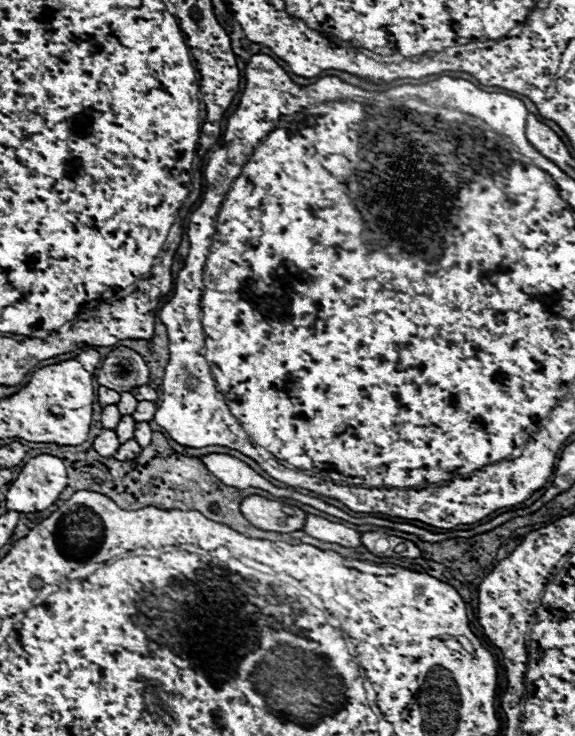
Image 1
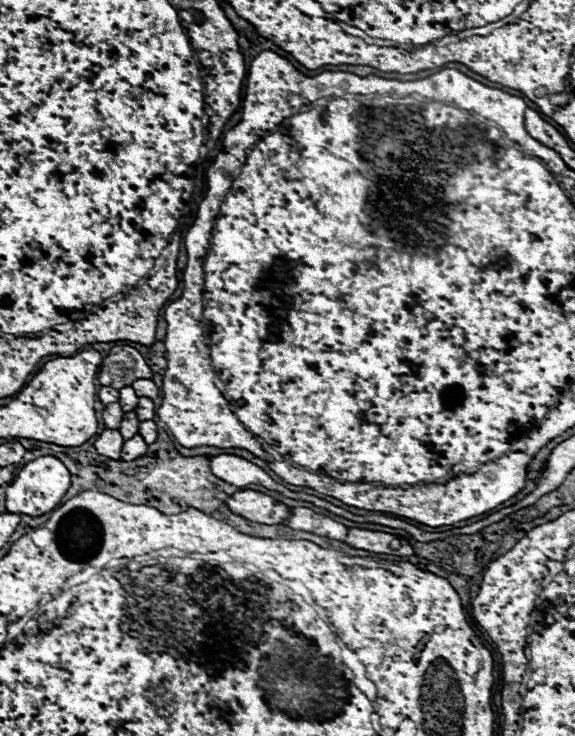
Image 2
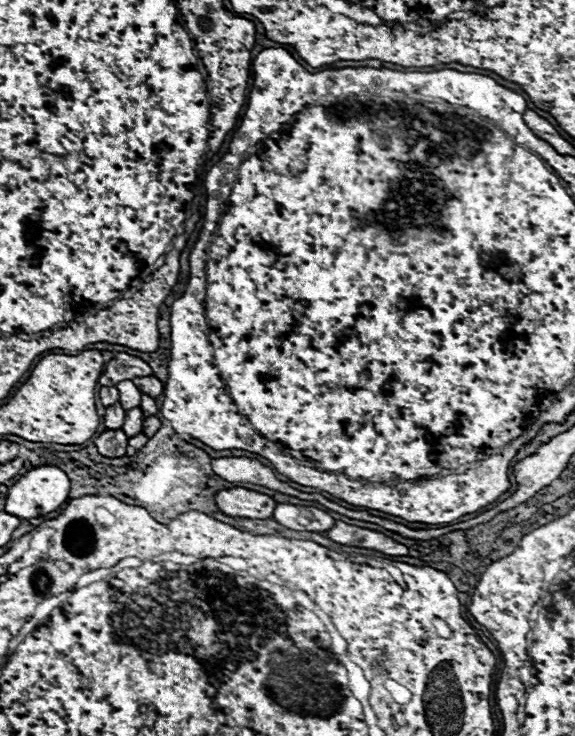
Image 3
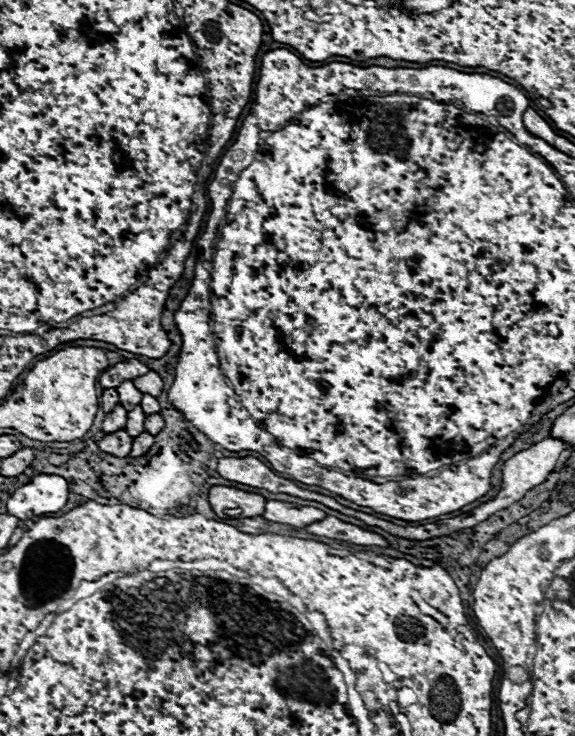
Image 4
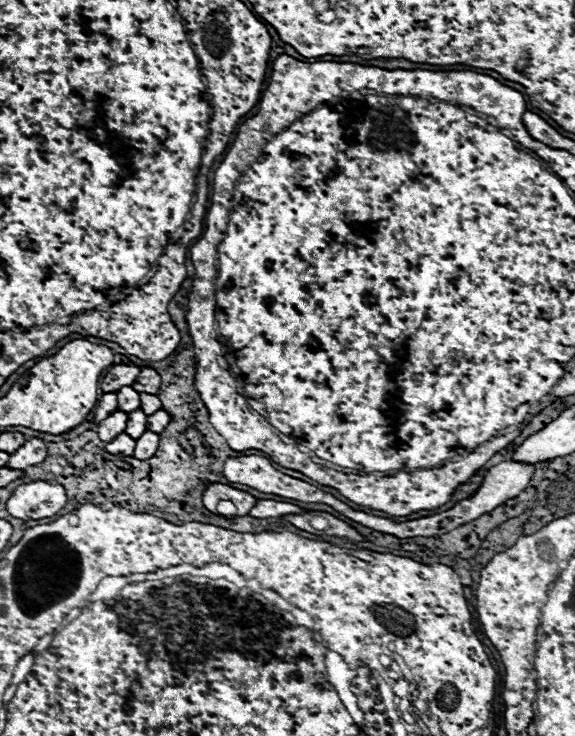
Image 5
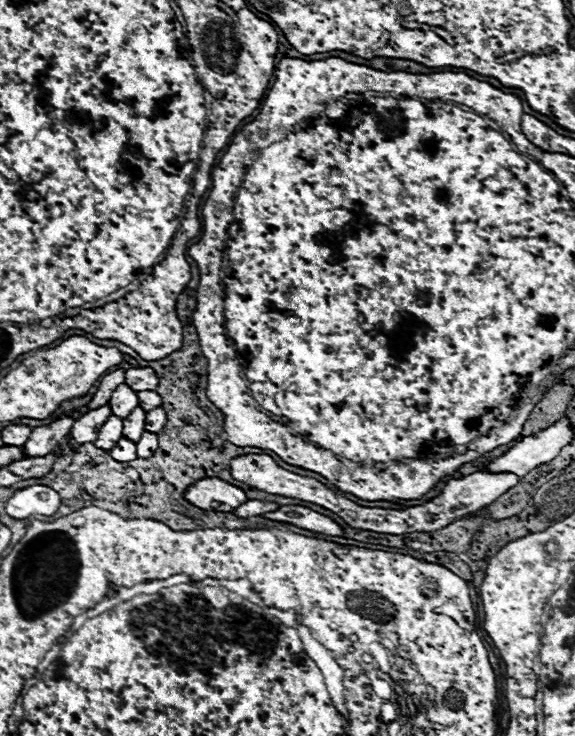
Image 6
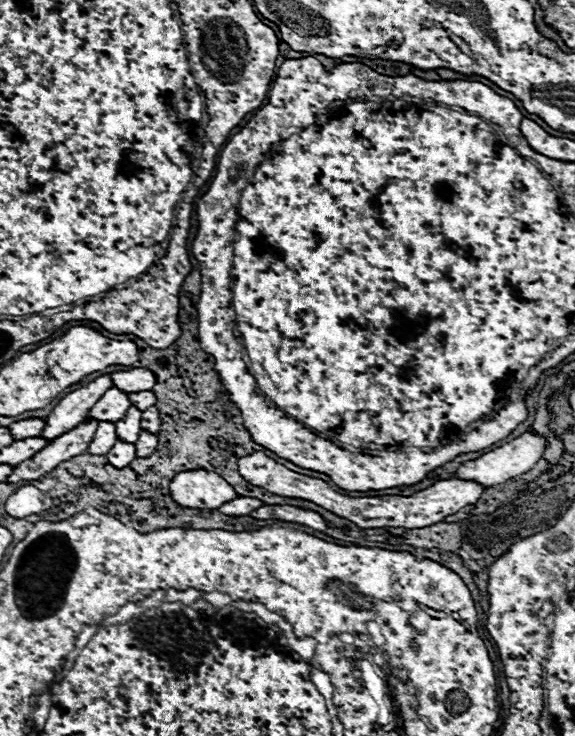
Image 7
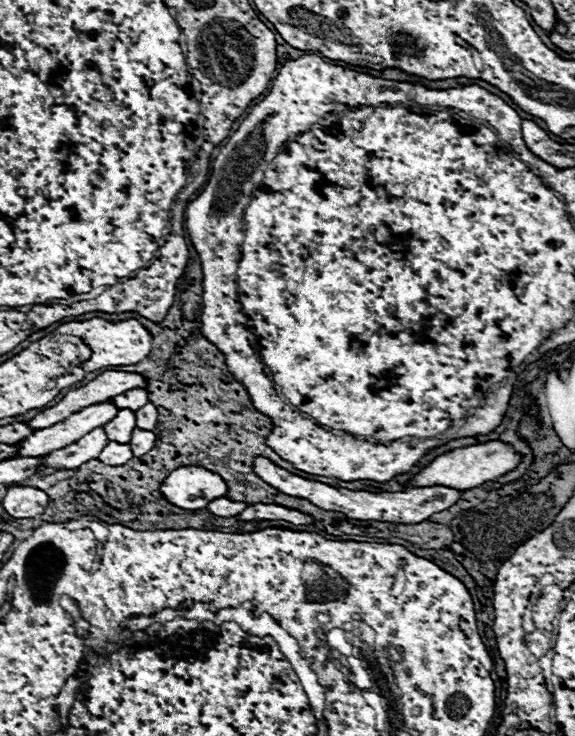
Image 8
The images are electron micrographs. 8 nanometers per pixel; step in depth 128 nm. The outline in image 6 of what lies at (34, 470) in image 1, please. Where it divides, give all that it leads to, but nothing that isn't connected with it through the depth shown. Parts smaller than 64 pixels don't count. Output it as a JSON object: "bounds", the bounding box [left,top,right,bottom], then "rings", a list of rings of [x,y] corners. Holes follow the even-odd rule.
{"bounds":[6,484,60,520],"rings":[[[34,484],[14,492],[14,496],[6,504],[6,512],[16,520],[24,520],[32,514],[50,516],[58,510],[58,506],[60,506],[60,496],[50,486]]]}

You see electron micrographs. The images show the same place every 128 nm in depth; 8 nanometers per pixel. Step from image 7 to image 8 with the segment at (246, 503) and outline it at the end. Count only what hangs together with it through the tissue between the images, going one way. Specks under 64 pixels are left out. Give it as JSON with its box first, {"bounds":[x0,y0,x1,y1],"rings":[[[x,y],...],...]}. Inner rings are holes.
{"bounds":[206,498,248,518],"rings":[[[216,498],[216,500],[212,500],[212,502],[206,506],[206,510],[208,510],[210,514],[214,514],[214,516],[230,518],[230,516],[234,516],[234,514],[240,514],[246,506],[248,506],[248,504],[244,504],[244,502],[234,502],[234,500],[228,500],[228,498]]]}

